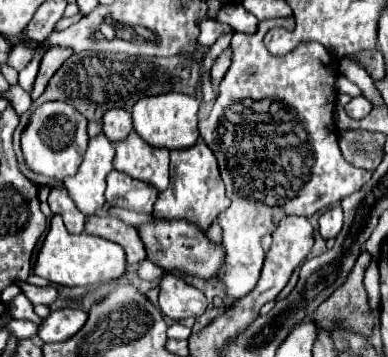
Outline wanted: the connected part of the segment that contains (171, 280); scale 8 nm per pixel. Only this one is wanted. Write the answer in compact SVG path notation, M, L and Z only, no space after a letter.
M166 273L162 277L158 301L162 313L172 321L180 321L184 317L198 317L208 307L206 295L200 289L188 285L184 279L172 273Z

